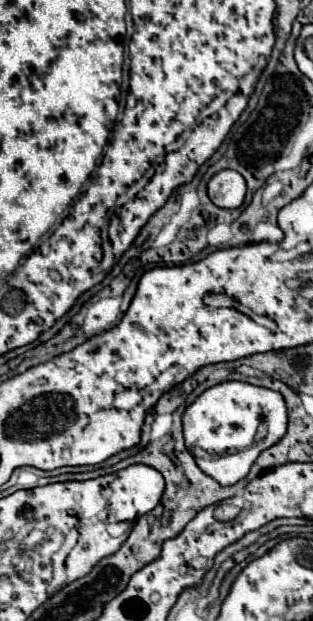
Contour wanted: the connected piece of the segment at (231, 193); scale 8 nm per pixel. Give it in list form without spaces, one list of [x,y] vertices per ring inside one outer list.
[[[220,170],[208,182],[208,196],[218,208],[238,208],[246,196],[246,182],[236,170]]]

